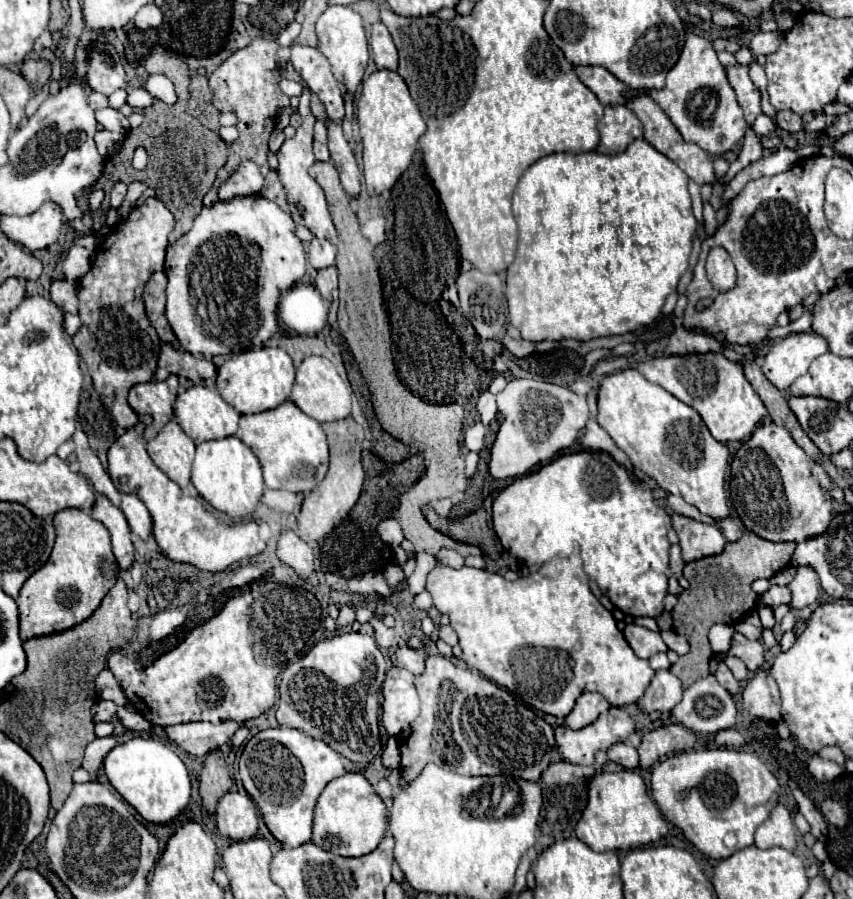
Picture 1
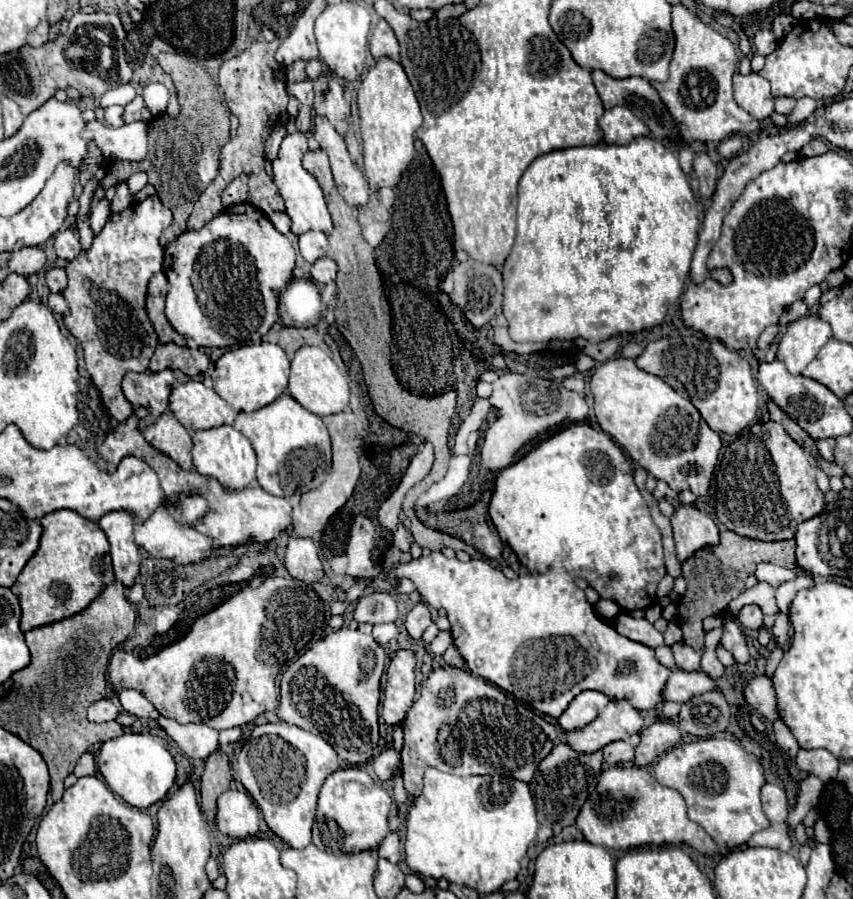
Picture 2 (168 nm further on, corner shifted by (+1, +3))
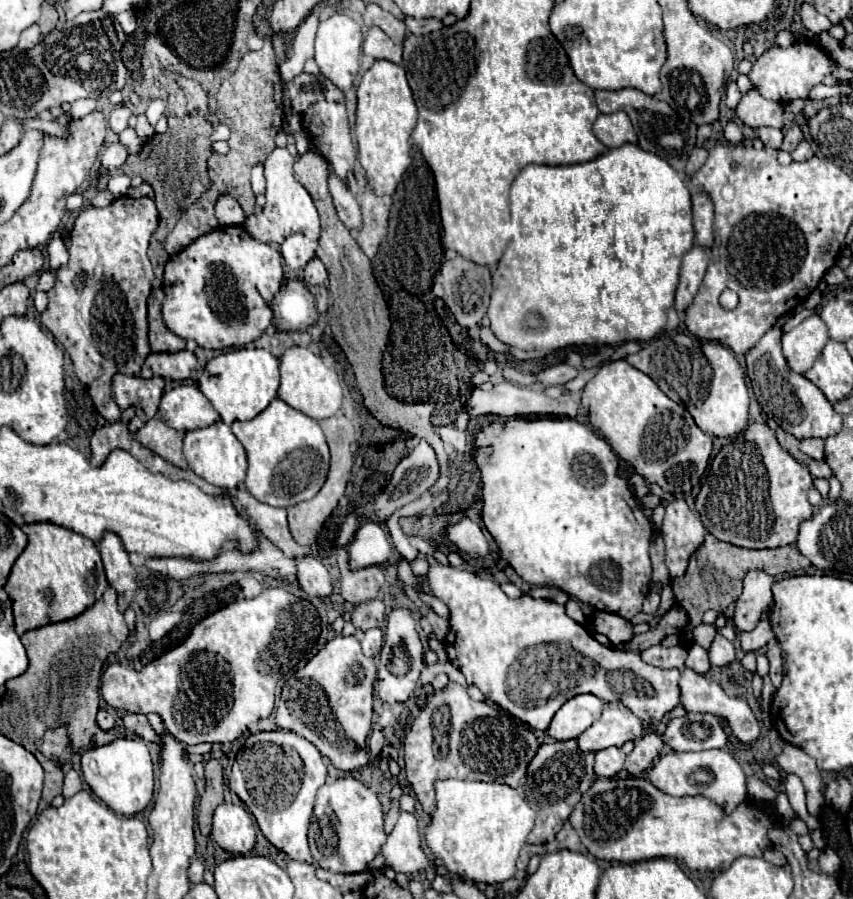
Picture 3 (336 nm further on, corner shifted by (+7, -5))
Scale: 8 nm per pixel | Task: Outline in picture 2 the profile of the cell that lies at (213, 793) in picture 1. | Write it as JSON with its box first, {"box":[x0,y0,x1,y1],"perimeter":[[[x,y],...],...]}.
{"box":[201,750,233,820],"perimeter":[[[219,750],[209,754],[205,762],[205,772],[201,776],[201,810],[207,820],[215,818],[215,802],[225,790],[229,790],[231,778],[233,776],[227,756]]]}

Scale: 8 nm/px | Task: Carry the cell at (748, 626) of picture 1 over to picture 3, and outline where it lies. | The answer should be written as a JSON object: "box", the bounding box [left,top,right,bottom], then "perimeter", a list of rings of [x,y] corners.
{"box":[733,572,775,630],"perimeter":[[[747,572],[743,582],[743,594],[735,602],[733,622],[737,630],[753,630],[761,620],[761,614],[773,604],[773,586],[775,578],[765,572]]]}

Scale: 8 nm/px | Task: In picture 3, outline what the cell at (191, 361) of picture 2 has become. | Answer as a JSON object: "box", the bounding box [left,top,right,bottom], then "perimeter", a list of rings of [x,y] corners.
{"box":[140,350,197,380],"perimeter":[[[181,350],[175,354],[161,352],[149,354],[140,371],[140,376],[149,379],[155,376],[169,378],[169,380],[187,380],[197,366],[197,358],[189,350]]]}

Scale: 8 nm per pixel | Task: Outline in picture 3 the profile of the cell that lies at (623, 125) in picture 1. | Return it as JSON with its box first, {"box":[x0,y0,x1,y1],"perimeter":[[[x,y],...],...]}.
{"box":[593,112,637,148],"perimeter":[[[625,112],[599,114],[593,124],[593,132],[607,148],[617,148],[625,142],[637,142],[637,134]]]}

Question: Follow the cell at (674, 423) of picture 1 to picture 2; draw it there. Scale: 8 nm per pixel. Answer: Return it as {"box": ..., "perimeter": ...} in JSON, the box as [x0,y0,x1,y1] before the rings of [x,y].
{"box":[591,358,721,496],"perimeter":[[[611,358],[591,376],[595,396],[595,416],[603,432],[621,446],[633,462],[669,484],[671,490],[691,490],[695,496],[707,496],[717,464],[721,438],[701,418],[689,398],[677,394],[661,378],[637,368],[635,360]]]}

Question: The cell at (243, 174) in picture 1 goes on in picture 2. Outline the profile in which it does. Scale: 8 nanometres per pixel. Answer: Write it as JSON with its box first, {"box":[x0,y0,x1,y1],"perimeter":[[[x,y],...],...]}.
{"box":[221,174,249,206],"perimeter":[[[239,174],[221,194],[223,206],[231,206],[231,204],[239,204],[247,200],[247,190],[249,190],[249,176],[247,174]]]}

